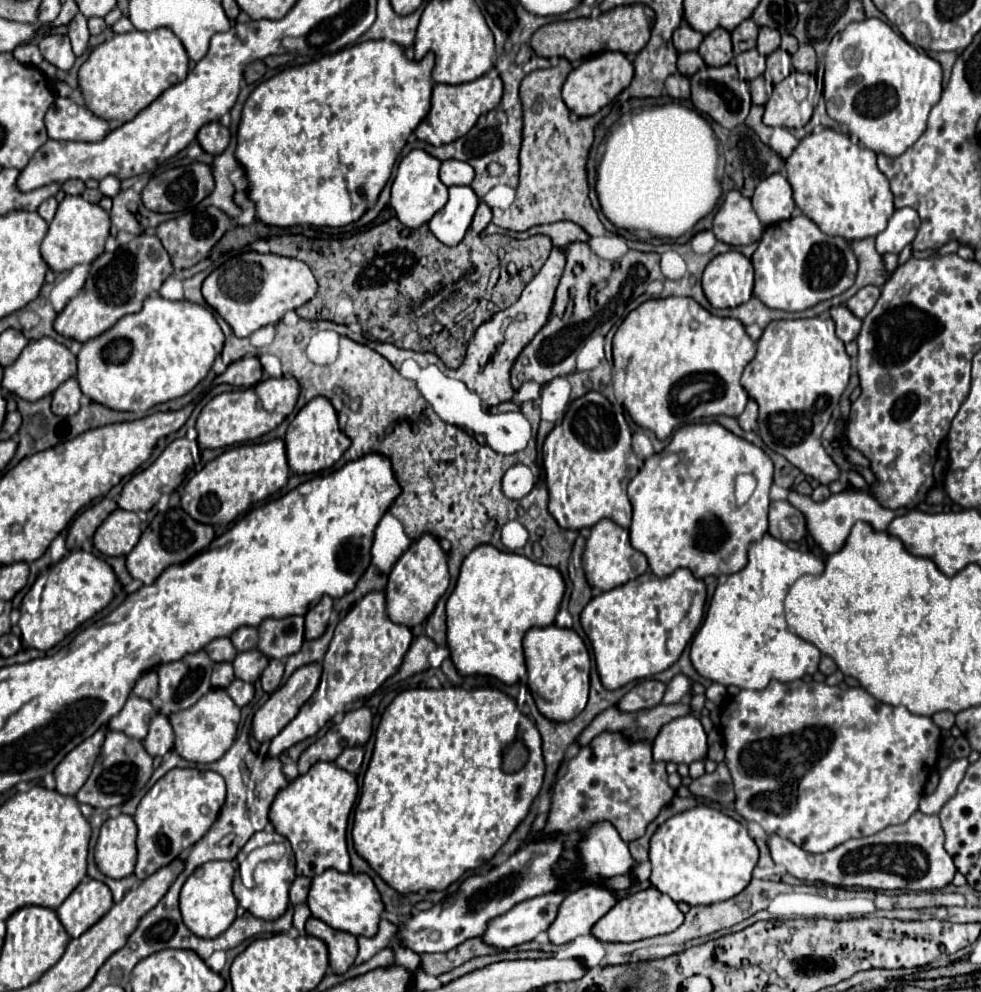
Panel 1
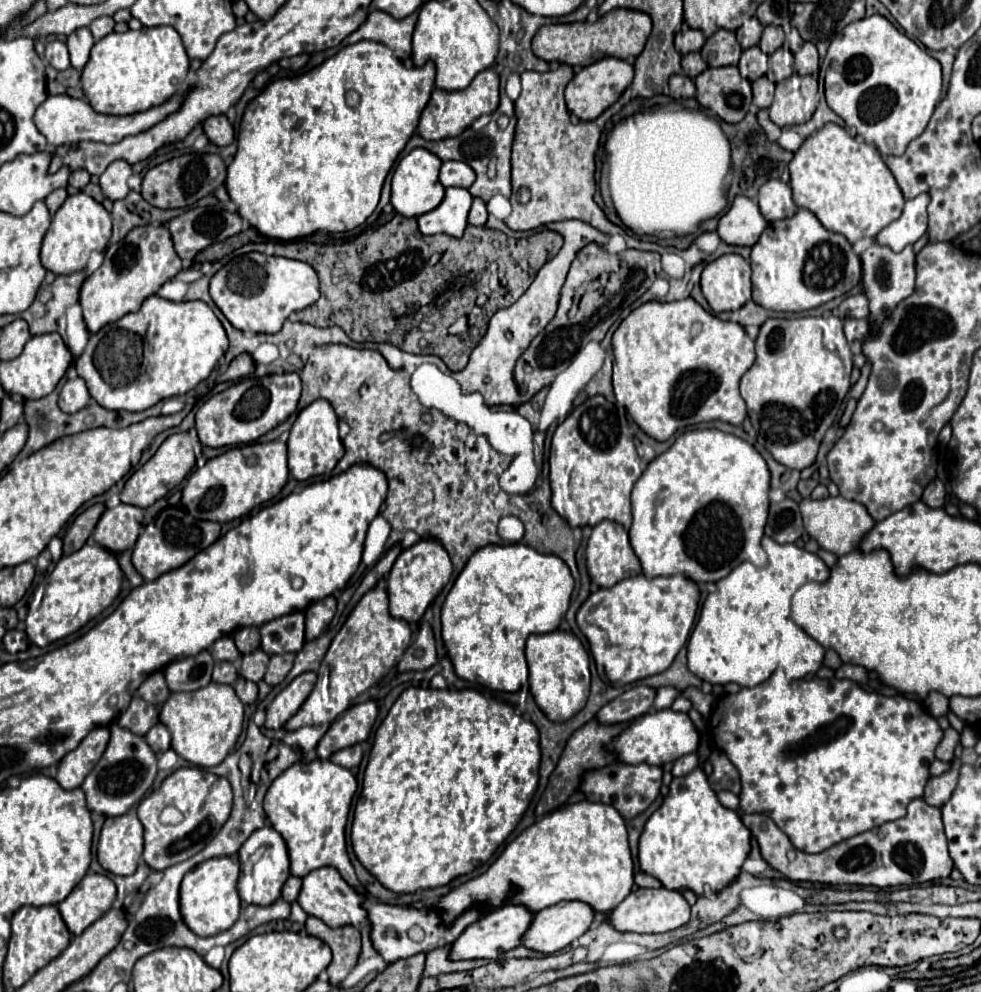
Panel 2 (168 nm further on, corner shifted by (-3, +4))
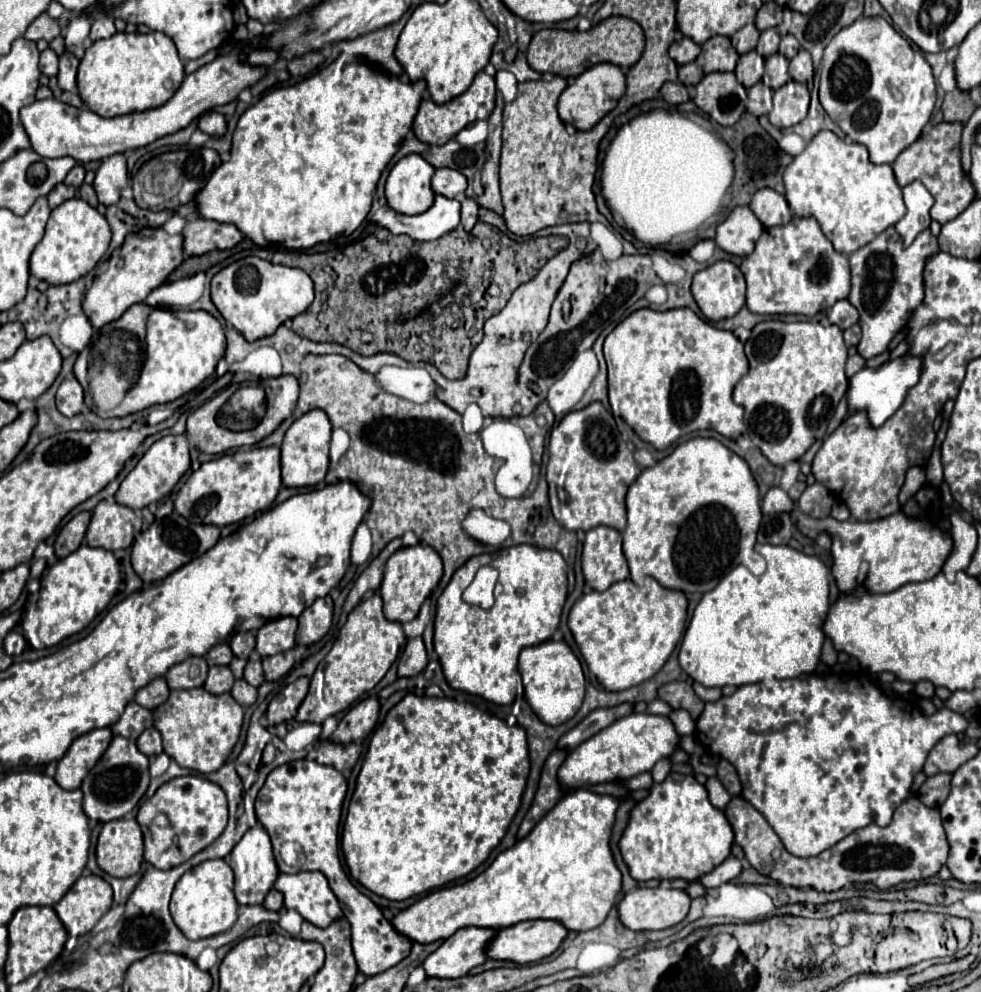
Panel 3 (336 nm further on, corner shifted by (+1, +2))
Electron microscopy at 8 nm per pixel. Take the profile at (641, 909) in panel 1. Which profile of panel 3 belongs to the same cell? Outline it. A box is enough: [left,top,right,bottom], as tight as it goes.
[618,887,690,931]

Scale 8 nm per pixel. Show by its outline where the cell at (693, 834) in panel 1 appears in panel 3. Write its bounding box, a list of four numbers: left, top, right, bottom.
[620,773,734,883]

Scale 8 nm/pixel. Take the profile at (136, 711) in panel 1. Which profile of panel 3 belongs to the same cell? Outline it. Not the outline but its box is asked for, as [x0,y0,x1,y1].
[112,701,152,739]

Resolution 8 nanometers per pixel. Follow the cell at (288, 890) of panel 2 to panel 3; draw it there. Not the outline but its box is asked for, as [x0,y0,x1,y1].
[264,889,284,911]

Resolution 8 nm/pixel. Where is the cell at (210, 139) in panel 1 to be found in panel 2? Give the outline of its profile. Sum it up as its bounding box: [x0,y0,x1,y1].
[204,115,234,147]

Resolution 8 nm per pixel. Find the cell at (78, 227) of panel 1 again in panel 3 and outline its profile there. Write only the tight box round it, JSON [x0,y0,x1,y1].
[30,199,110,285]

